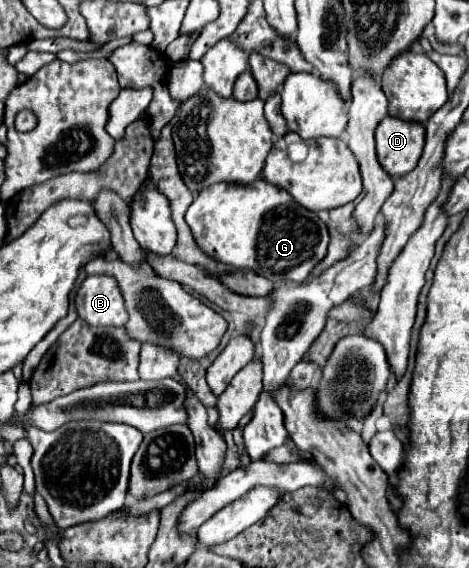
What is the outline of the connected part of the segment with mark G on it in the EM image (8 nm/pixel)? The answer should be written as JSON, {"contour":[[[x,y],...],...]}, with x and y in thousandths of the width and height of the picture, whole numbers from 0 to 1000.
{"contour":[[[561,312],[544,315],[531,326],[463,322],[450,326],[446,333],[429,333],[429,340],[420,340],[416,354],[403,361],[394,389],[407,400],[420,431],[441,449],[458,452],[471,463],[497,467],[505,474],[539,474],[557,488],[582,498],[599,498],[599,495],[646,498],[663,484],[667,470],[693,452],[701,428],[701,403],[676,382],[676,375],[655,371],[650,364],[629,357],[608,333],[578,326]]]}

